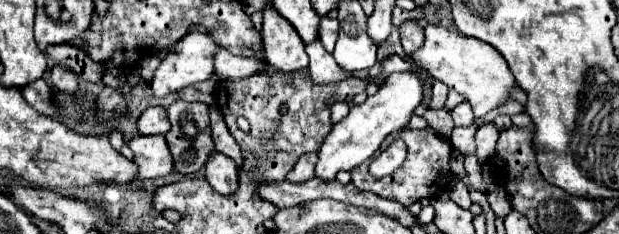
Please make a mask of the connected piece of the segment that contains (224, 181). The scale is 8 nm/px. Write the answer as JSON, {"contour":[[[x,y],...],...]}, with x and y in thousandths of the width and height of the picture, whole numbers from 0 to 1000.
{"contour":[[[342,650],[333,684],[333,769],[352,829],[375,829],[384,795],[384,709],[359,650]]]}

